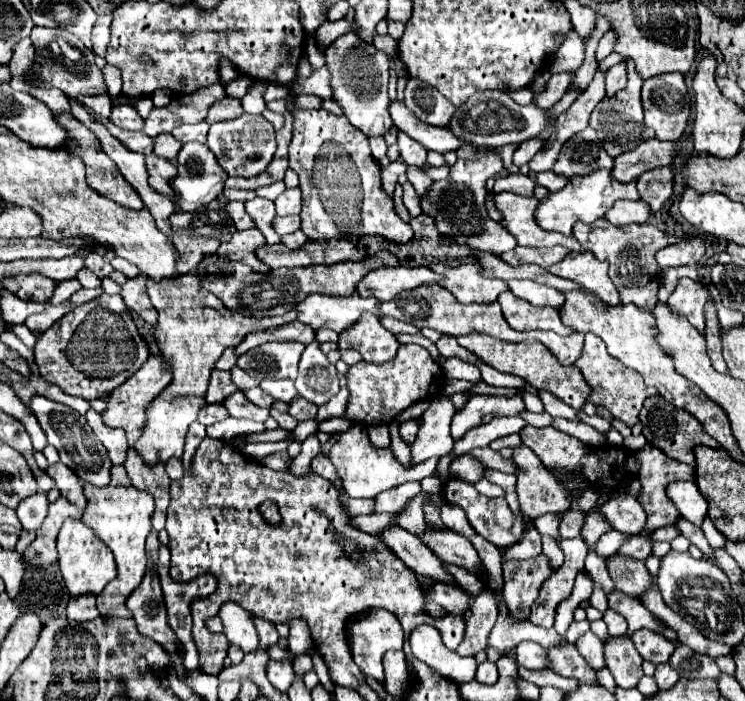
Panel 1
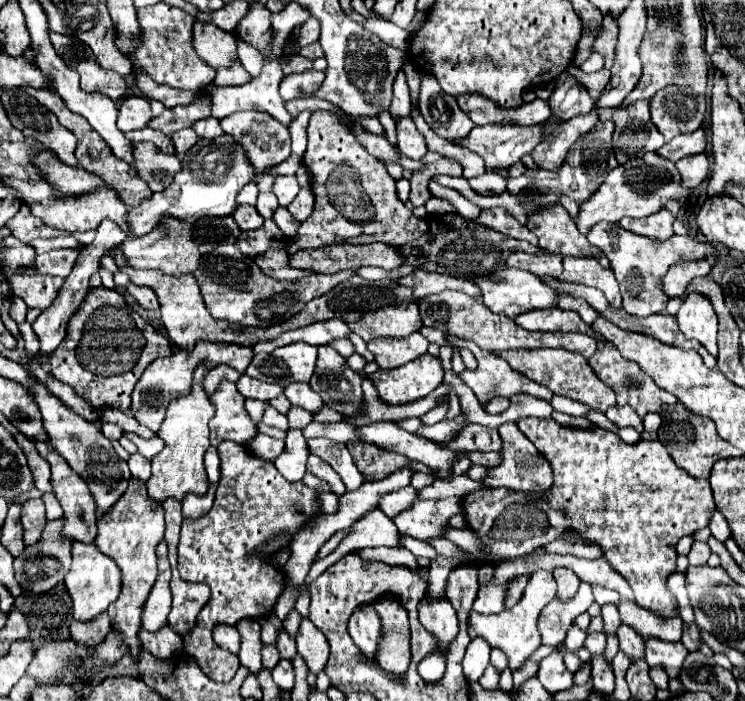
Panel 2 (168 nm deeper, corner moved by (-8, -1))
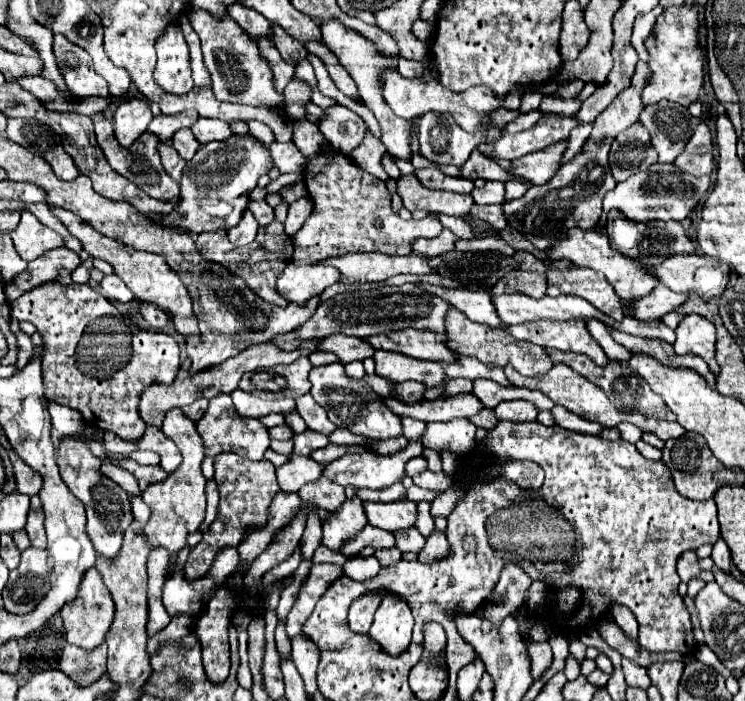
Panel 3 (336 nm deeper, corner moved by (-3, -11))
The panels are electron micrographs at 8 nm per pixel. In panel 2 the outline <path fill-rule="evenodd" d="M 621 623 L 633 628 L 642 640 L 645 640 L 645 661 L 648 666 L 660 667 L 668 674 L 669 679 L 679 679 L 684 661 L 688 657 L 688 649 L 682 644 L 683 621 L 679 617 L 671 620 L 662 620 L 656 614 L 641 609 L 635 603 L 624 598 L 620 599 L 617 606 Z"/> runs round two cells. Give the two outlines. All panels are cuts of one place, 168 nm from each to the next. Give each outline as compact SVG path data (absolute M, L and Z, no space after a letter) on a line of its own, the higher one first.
M624 598L617 606L621 623L633 628L642 640L657 639L662 642L681 642L683 621L679 617L662 620L656 614L641 609L635 603Z
M657 639L645 641L645 661L648 666L660 667L669 679L679 679L688 649L681 642L662 642Z

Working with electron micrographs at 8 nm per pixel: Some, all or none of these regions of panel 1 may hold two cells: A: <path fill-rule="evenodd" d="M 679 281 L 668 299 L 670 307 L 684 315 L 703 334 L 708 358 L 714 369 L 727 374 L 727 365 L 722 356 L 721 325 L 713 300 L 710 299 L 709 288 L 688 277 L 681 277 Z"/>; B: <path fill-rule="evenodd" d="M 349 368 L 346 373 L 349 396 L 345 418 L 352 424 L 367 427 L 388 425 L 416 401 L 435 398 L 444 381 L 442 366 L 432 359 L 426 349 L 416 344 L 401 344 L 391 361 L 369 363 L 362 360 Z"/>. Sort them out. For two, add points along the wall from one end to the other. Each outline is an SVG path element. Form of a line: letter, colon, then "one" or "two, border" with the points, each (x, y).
A: two, border (710, 299), (704, 306), (703, 334)
B: one

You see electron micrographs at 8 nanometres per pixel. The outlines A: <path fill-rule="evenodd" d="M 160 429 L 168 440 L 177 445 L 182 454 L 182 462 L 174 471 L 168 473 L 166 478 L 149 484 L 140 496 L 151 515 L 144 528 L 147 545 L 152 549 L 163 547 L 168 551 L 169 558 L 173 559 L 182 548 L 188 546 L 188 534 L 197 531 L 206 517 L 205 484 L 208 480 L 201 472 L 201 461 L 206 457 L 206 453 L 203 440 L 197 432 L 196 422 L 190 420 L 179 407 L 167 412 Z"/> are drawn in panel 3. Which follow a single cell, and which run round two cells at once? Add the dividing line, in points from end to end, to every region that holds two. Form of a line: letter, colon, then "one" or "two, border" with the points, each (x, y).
A: one

